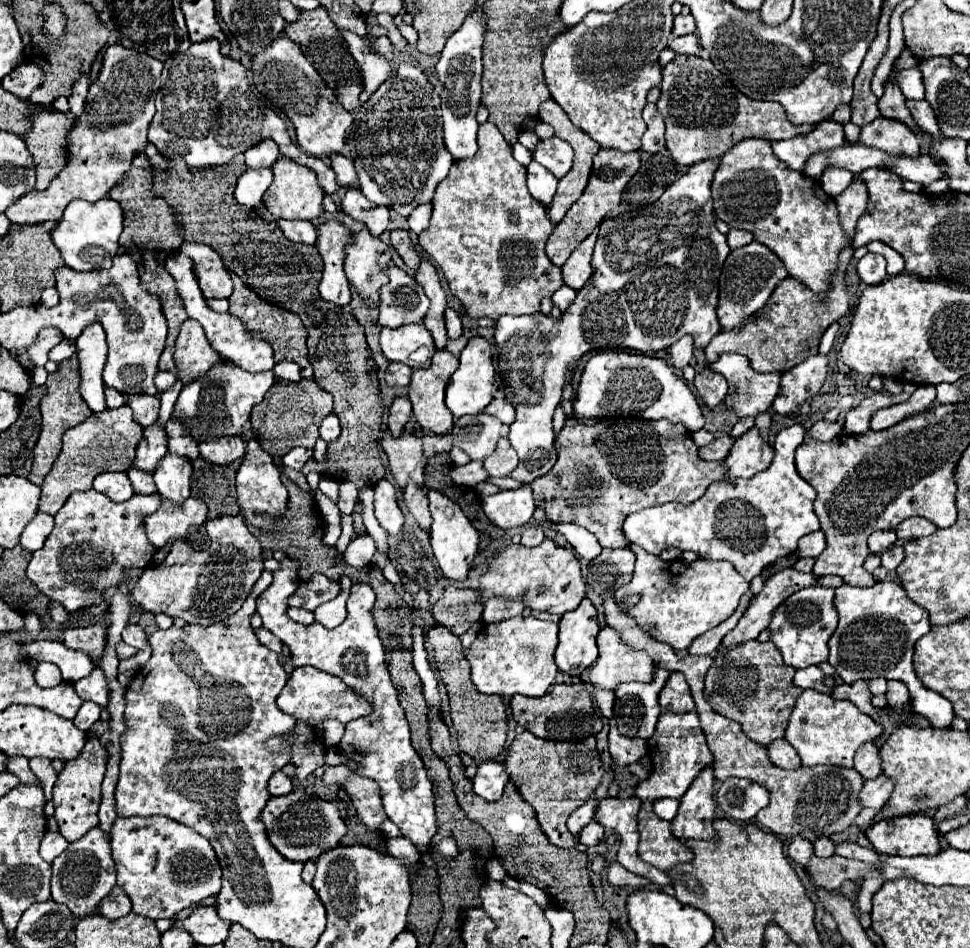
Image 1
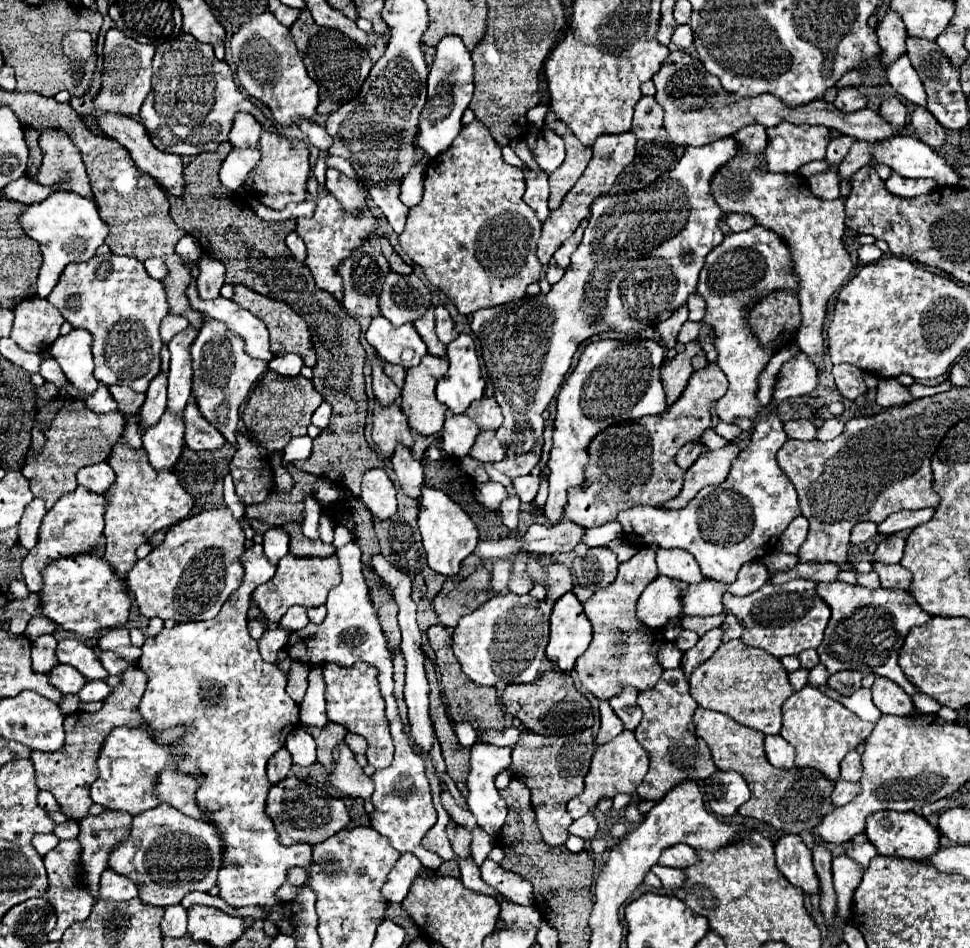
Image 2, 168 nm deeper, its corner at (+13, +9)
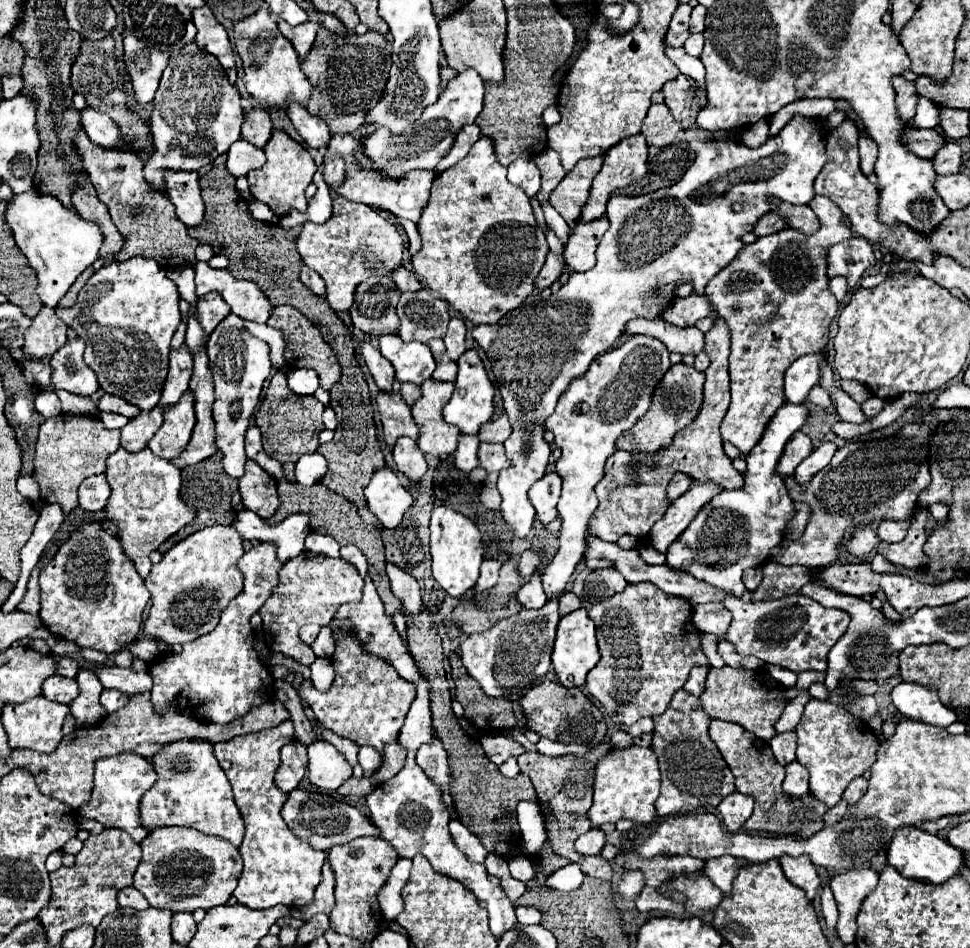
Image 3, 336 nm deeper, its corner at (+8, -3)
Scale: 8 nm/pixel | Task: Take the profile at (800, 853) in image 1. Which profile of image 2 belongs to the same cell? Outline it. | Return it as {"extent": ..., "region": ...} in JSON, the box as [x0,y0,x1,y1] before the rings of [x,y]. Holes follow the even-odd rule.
{"extent":[776,834,820,894],"region":[[[786,834],[776,844],[776,866],[790,880],[800,886],[806,894],[820,894],[820,880],[812,866],[810,848],[796,834]]]}

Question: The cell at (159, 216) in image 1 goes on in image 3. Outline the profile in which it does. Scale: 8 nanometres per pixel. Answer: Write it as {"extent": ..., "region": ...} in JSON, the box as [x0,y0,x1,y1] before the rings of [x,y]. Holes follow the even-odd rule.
{"extent":[77,130,197,270],"region":[[[83,130],[77,134],[77,150],[81,152],[89,180],[97,190],[97,196],[109,208],[109,214],[125,238],[123,250],[117,254],[117,260],[129,260],[131,256],[153,258],[165,270],[175,270],[179,266],[191,266],[195,260],[197,240],[187,234],[187,226],[177,218],[175,206],[161,192],[153,192],[143,178],[143,164],[129,150],[107,150],[93,144]],[[141,206],[143,212],[135,214],[133,208]]]}

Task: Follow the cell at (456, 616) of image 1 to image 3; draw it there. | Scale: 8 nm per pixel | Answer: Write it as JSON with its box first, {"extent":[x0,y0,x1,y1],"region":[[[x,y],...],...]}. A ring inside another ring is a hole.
{"extent":[453,560,525,632],"region":[[[509,560],[501,566],[499,582],[487,590],[477,594],[473,600],[461,602],[453,610],[455,624],[465,632],[485,632],[493,624],[503,618],[509,618],[521,610],[521,604],[515,606],[515,594],[525,584],[525,578],[519,576],[517,560]]]}

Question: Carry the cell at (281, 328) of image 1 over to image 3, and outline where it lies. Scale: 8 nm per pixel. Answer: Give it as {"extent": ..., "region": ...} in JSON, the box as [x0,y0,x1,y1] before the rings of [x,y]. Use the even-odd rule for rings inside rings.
{"extent":[267,306,341,390],"region":[[[277,306],[273,310],[273,316],[269,318],[267,324],[273,324],[273,328],[281,328],[285,332],[287,338],[287,350],[285,350],[285,360],[287,366],[291,368],[313,368],[319,374],[321,386],[325,390],[331,390],[335,384],[339,384],[341,378],[341,366],[337,362],[335,352],[331,350],[331,346],[321,338],[321,332],[317,326],[313,326],[299,310],[291,308],[291,306]]]}

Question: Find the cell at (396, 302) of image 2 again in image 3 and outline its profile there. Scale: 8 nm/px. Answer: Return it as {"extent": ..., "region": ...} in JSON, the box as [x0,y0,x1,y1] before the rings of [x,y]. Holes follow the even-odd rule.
{"extent":[397,288,451,344],"region":[[[429,288],[401,294],[397,314],[401,318],[399,338],[403,342],[417,340],[423,344],[433,338],[443,338],[451,318],[447,302]]]}

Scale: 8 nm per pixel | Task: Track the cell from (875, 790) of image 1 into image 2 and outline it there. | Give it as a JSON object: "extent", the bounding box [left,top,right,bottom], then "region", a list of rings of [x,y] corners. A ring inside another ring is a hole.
{"extent":[832,780,862,806],"region":[[[838,780],[838,782],[836,782],[836,788],[834,788],[834,792],[832,792],[832,802],[834,802],[836,806],[844,806],[844,804],[848,804],[850,800],[854,800],[860,792],[862,792],[860,782]]]}

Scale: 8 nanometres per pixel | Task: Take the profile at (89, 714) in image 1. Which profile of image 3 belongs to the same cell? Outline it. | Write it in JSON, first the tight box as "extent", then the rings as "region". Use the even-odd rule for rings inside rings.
{"extent":[101,690,129,712],"region":[[[103,690],[101,694],[101,704],[105,706],[107,712],[115,712],[119,708],[123,708],[129,702],[129,694],[117,692],[117,690]]]}

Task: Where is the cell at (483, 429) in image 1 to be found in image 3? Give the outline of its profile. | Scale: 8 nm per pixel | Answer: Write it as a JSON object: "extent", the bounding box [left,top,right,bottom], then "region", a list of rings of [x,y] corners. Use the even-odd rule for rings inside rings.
{"extent":[455,434,479,472],"region":[[[461,434],[461,440],[459,440],[457,450],[455,450],[455,466],[461,472],[471,472],[473,468],[479,466],[477,448],[479,448],[479,438],[477,436]]]}

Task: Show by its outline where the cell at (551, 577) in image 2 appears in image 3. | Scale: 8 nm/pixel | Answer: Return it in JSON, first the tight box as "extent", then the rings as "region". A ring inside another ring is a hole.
{"extent":[559,592,583,616],"region":[[[565,592],[561,598],[559,598],[559,612],[561,616],[567,616],[571,612],[575,612],[577,608],[581,608],[583,602],[573,594],[573,592]]]}

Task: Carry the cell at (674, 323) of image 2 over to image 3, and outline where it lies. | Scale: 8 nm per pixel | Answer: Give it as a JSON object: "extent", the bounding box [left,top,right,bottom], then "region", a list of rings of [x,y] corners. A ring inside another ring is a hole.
{"extent":[663,292,713,326],"region":[[[693,292],[687,298],[675,298],[673,304],[663,312],[663,318],[675,326],[693,326],[697,320],[709,316],[711,312],[713,306],[707,296]]]}

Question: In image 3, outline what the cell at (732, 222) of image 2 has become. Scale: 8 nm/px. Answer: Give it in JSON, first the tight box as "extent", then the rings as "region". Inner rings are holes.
{"extent":[753,212,787,236],"region":[[[767,212],[759,222],[757,222],[757,228],[753,230],[753,234],[757,236],[767,236],[767,234],[775,234],[779,230],[785,230],[787,228],[787,220],[775,212]]]}

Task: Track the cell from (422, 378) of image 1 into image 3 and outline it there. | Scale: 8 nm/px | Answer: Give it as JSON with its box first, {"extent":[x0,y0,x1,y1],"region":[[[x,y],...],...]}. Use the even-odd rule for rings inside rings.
{"extent":[411,378,461,460],"region":[[[429,378],[425,384],[421,384],[421,400],[417,400],[417,404],[411,408],[419,426],[419,448],[441,460],[455,452],[457,438],[461,434],[459,428],[445,424],[441,414],[443,406],[453,396],[453,388],[453,382],[435,382]]]}

